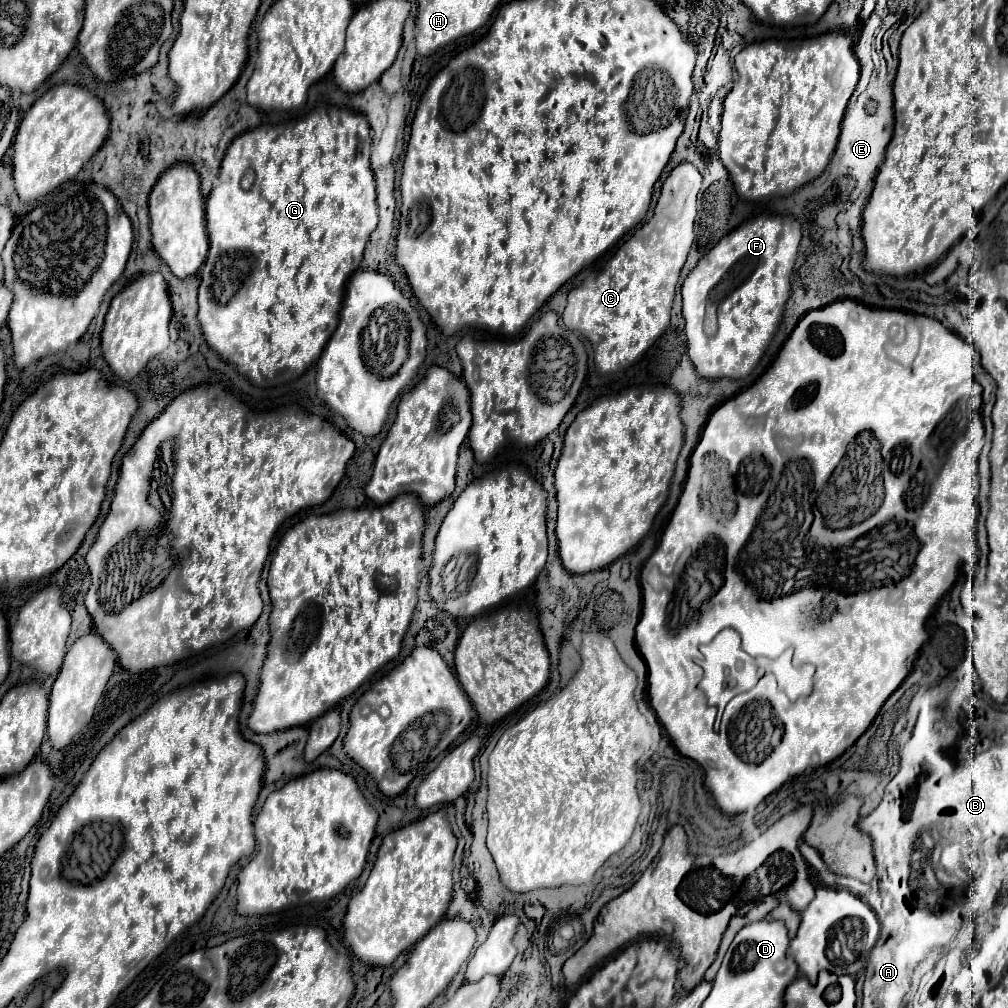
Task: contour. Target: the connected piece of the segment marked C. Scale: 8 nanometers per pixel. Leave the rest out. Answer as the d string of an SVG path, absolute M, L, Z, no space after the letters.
M680 163L672 169L662 185L660 199L654 215L642 227L638 227L630 239L616 251L602 272L596 272L568 293L568 305L562 315L564 327L582 333L594 347L594 363L602 373L614 373L630 367L670 325L670 309L678 283L680 269L694 243L694 219L696 219L696 197L702 185L702 175L692 163Z

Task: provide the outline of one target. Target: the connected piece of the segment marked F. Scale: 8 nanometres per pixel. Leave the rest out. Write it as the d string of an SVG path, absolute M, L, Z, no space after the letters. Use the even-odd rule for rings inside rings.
M756 217L746 223L742 223L738 229L730 231L726 237L722 237L700 261L698 265L688 273L684 287L682 287L682 299L684 299L684 319L686 319L686 339L688 339L688 355L698 371L700 377L706 379L744 379L752 373L758 359L764 355L770 339L774 337L784 305L790 297L790 273L798 255L802 231L794 217ZM708 307L716 307L716 319L718 329L716 333L706 331L706 311Z

